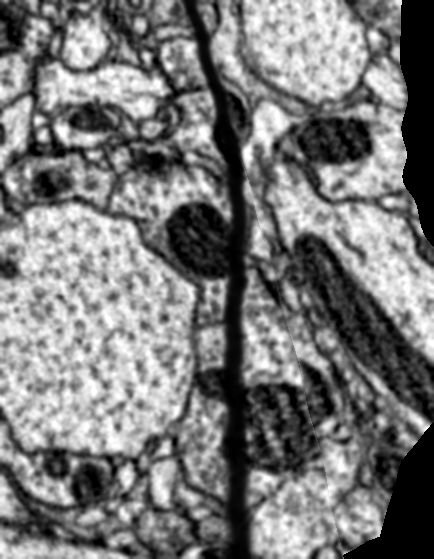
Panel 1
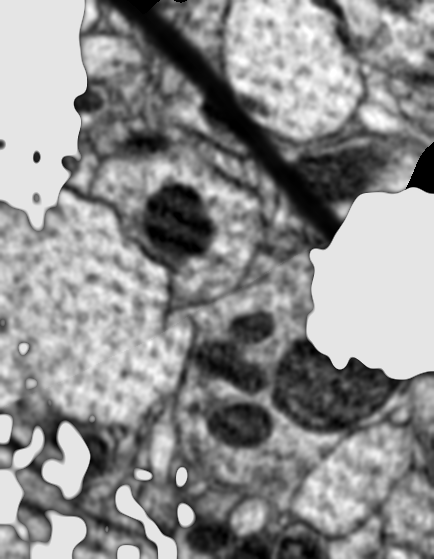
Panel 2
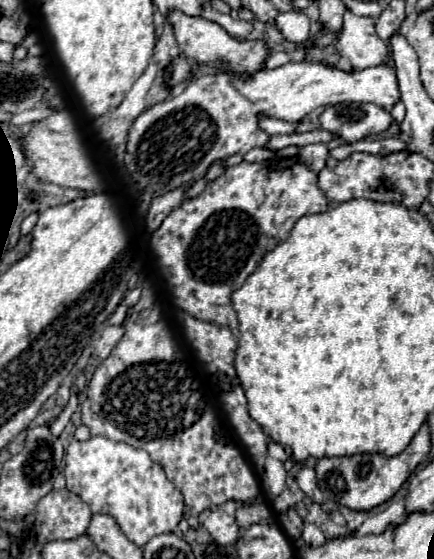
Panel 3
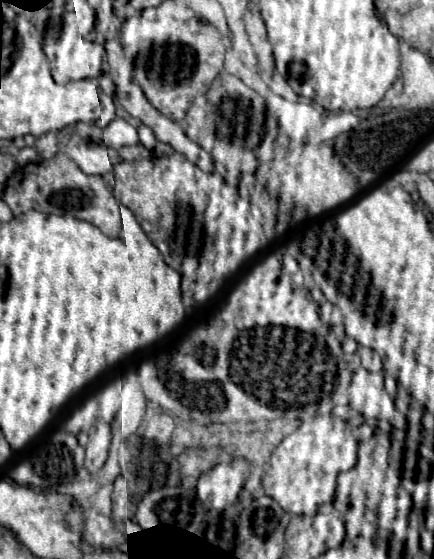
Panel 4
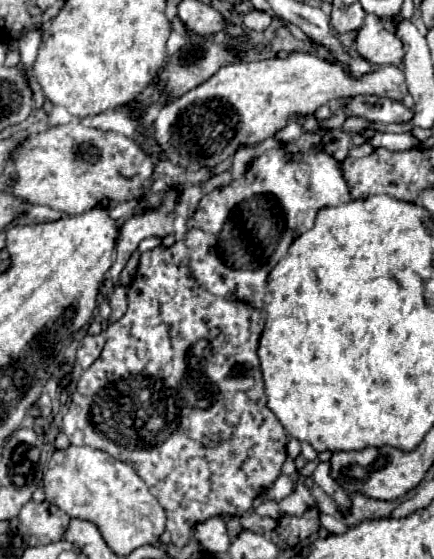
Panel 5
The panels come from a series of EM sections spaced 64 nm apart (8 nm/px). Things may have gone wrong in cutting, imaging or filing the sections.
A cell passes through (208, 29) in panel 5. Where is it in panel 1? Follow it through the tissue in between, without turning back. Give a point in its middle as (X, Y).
(192, 63)

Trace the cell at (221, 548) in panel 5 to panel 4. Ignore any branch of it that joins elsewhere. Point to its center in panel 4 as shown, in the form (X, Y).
(218, 488)

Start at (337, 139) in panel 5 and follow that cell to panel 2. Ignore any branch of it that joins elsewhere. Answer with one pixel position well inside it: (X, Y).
(106, 147)

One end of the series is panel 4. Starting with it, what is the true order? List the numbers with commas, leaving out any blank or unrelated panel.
4, 2, 1, 3, 5

